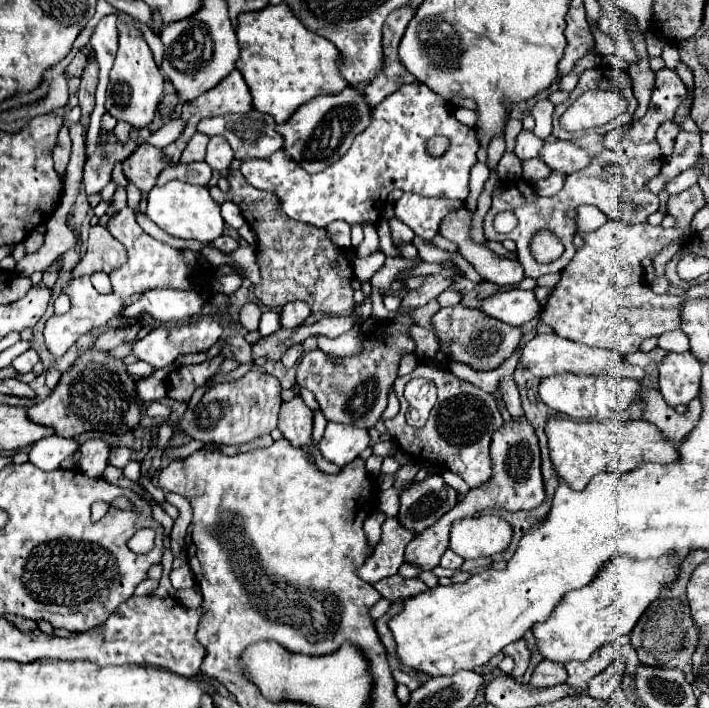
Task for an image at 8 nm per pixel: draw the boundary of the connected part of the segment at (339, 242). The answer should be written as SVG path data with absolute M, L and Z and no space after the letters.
M335 221L335 223L329 223L325 227L329 239L333 239L333 243L341 249L341 251L347 251L351 247L351 227L347 223L341 223L341 221Z

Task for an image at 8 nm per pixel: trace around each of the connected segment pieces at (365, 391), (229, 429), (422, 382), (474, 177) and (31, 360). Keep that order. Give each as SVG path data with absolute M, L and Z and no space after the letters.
M447 267L435 275L423 277L423 285L419 289L405 293L395 319L381 321L381 323L373 325L371 331L363 333L365 347L361 353L357 353L353 357L341 357L337 361L331 361L321 351L311 351L301 359L301 363L297 367L297 385L307 387L315 395L319 409L327 421L349 423L349 425L357 425L363 429L371 429L381 419L381 413L387 407L389 391L393 387L393 381L397 379L397 369L399 369L401 357L415 353L415 343L409 335L409 327L415 325L411 311L427 305L431 299L439 297L445 289L449 289L455 283L457 273L461 273L461 269Z
M251 369L241 379L231 383L213 385L195 409L187 409L185 415L177 421L179 431L197 439L201 443L219 443L219 445L239 445L251 443L253 439L271 433L277 427L277 415L281 409L281 385L275 377Z
M413 379L405 385L405 399L409 403L405 413L407 423L413 427L423 427L437 401L437 389L427 379Z
M477 163L473 169L471 169L471 193L469 193L469 199L467 199L467 207L475 213L477 209L477 199L485 187L485 181L489 179L489 169L485 163Z
M27 349L25 353L21 353L19 357L13 359L13 369L15 369L17 373L29 373L37 361L39 361L37 351L35 351L35 349Z

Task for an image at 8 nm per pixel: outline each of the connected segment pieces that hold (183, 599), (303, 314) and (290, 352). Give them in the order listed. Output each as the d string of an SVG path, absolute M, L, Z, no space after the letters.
M181 589L175 593L175 597L179 599L179 603L183 603L185 607L199 607L203 603L203 595L197 589Z
M287 303L281 311L281 325L287 329L295 329L305 323L305 319L311 315L311 309L307 303Z
M303 345L289 347L289 349L283 353L283 357L281 357L281 363L283 363L285 367L293 367L293 365L297 363L297 359L301 357L301 353L303 353Z

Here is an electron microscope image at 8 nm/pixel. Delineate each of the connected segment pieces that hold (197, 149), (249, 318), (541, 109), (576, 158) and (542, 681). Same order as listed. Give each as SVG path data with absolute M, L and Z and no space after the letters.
M195 133L193 139L189 141L187 149L183 151L181 155L181 163L193 163L193 161L203 161L205 159L205 147L209 143L209 137L207 135L201 135L201 133Z
M247 303L247 305L241 309L239 323L241 323L241 327L245 327L247 331L255 331L257 325L259 325L259 319L261 319L261 309L259 309L257 303Z
M543 99L543 101L537 101L533 111L531 111L531 115L535 119L533 133L539 139L547 139L549 133L551 133L551 115L553 115L553 109L555 109L555 105L549 99Z
M555 141L555 143L545 143L539 151L539 159L551 169L559 171L563 175L571 175L575 171L581 171L591 163L593 153L587 149L571 143L571 141Z
M547 659L537 665L537 669L533 671L533 677L531 677L531 685L535 685L535 687L553 687L553 685L561 685L565 681L567 681L565 667L559 663L551 663Z

